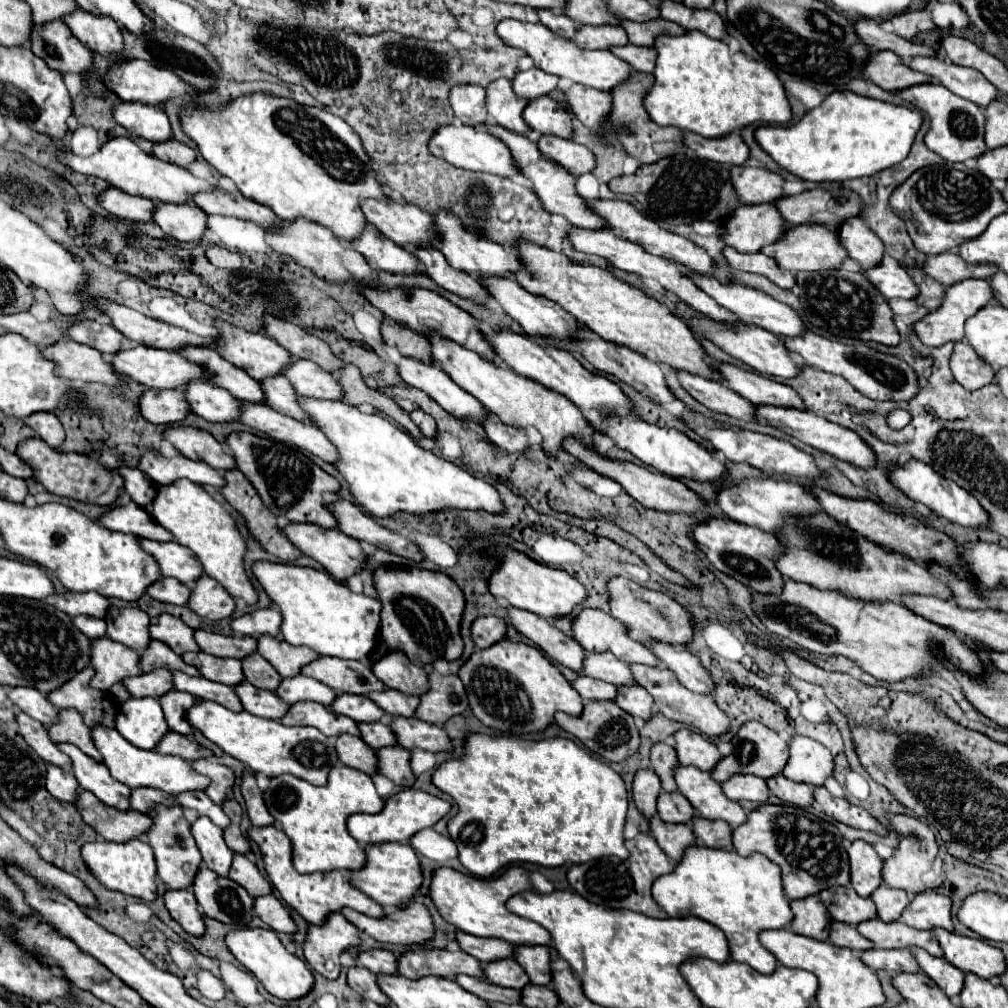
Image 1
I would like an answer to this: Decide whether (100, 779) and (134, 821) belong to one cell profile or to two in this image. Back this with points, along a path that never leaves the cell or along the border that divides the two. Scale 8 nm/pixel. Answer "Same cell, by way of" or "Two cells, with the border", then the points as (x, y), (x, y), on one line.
Two cells, with the border (81, 790), (92, 792), (96, 799), (99, 799), (103, 804), (111, 805), (111, 808), (118, 808), (123, 812), (131, 809)

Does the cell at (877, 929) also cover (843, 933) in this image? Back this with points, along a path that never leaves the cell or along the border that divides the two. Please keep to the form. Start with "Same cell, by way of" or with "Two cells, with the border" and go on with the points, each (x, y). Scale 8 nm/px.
Two cells, with the border (855, 925), (855, 928), (857, 928), (859, 934), (862, 934), (865, 938), (867, 938), (867, 940), (871, 940), (871, 942), (876, 946), (876, 949)

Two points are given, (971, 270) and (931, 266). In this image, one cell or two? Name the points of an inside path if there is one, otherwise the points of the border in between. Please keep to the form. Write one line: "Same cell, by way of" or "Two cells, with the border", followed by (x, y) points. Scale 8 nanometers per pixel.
Same cell, by way of (956, 268)

